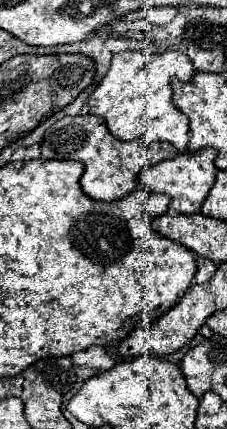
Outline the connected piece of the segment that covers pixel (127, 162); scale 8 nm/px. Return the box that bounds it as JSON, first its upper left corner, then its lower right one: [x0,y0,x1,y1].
[42,114,176,202]

